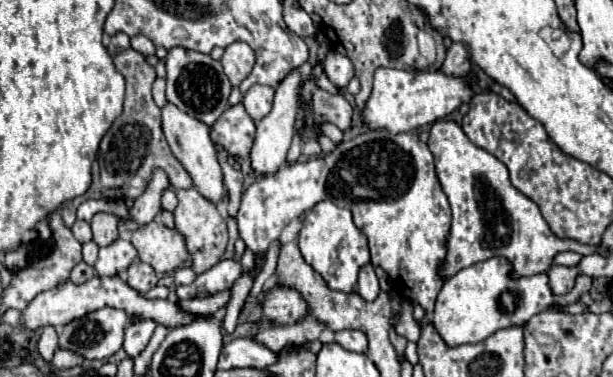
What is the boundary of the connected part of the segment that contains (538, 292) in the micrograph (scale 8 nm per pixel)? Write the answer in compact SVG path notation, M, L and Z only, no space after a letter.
M503 257L479 261L449 277L437 297L433 325L447 345L457 347L463 343L479 343L493 335L497 329L523 327L533 315L571 303L579 303L581 295L591 289L591 279L579 275L575 287L565 295L551 293L547 273L535 277L513 277L511 263Z

